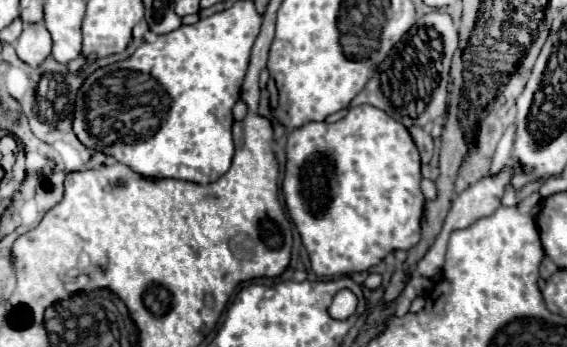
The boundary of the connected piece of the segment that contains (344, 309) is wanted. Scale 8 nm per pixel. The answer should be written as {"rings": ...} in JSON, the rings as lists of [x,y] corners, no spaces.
{"rings":[[[341,290],[333,298],[329,314],[333,314],[333,318],[349,318],[349,314],[353,314],[355,308],[357,308],[355,294],[351,290]]]}

